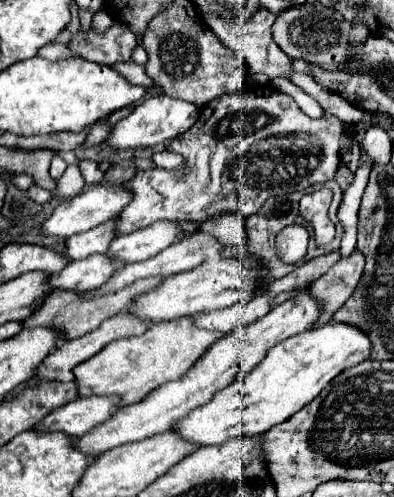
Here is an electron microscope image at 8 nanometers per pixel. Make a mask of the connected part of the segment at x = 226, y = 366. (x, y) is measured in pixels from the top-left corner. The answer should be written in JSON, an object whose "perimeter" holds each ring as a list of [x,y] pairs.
{"perimeter":[[[297,292],[297,298],[293,302],[283,302],[279,306],[271,308],[267,316],[263,316],[247,326],[235,328],[227,336],[223,336],[215,344],[211,344],[207,348],[207,352],[201,356],[201,360],[181,380],[167,382],[167,384],[155,388],[155,392],[151,392],[141,402],[115,410],[115,414],[109,420],[105,420],[103,424],[97,424],[91,432],[83,434],[81,438],[75,438],[75,448],[83,454],[99,456],[111,448],[121,446],[121,444],[137,442],[137,440],[171,430],[171,424],[175,424],[175,420],[181,420],[193,408],[211,400],[211,396],[217,390],[231,384],[237,374],[247,376],[247,372],[251,372],[251,368],[255,368],[255,364],[259,364],[263,360],[263,356],[267,354],[269,348],[283,342],[287,336],[295,336],[299,332],[311,330],[313,322],[319,318],[319,314],[321,314],[321,306],[311,298],[311,294]]]}

